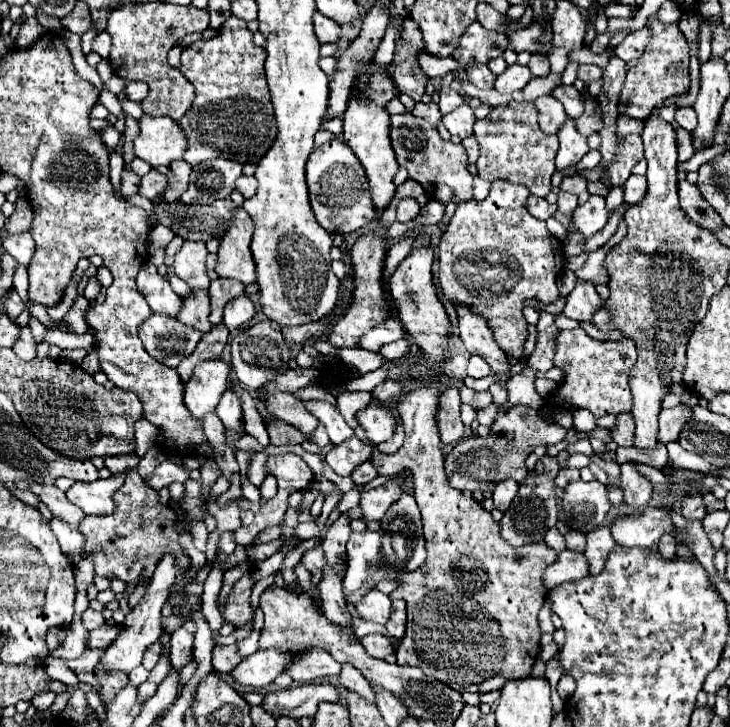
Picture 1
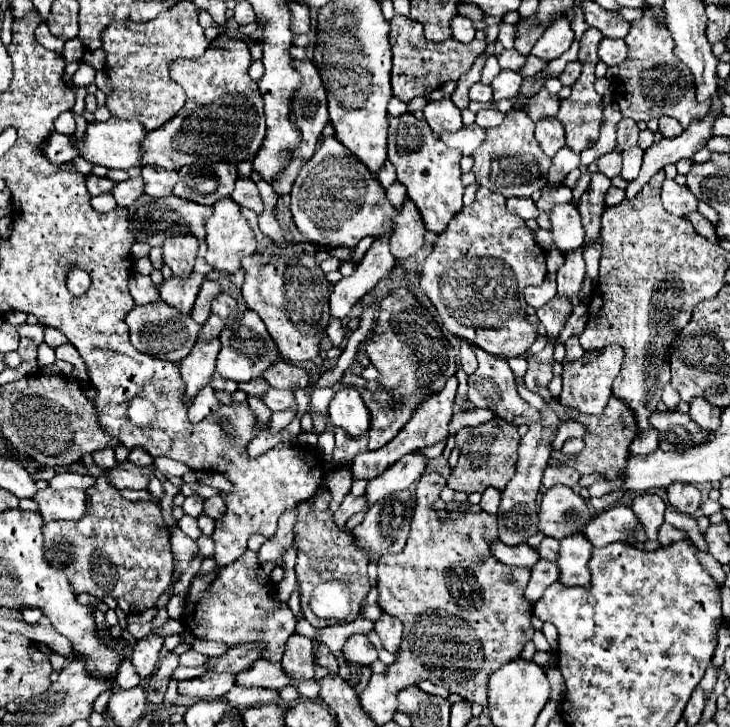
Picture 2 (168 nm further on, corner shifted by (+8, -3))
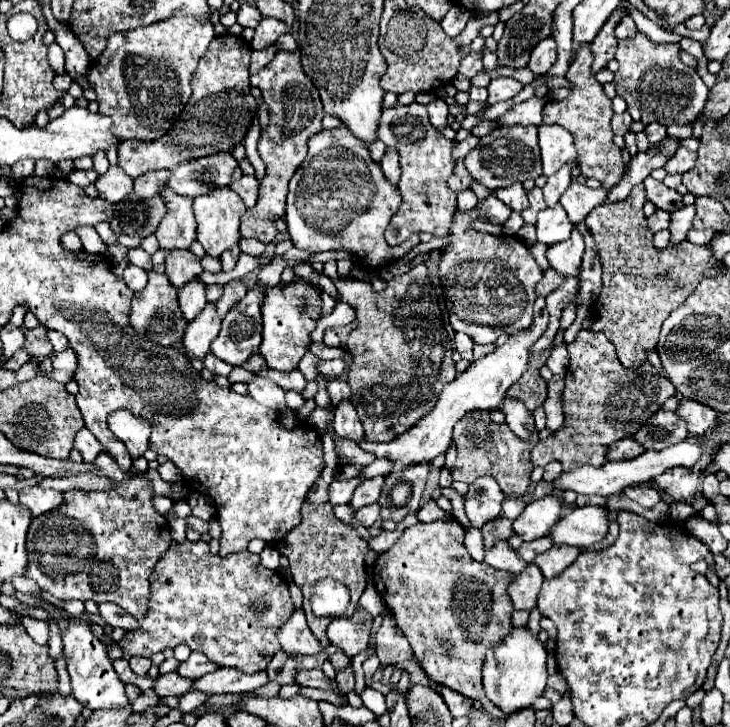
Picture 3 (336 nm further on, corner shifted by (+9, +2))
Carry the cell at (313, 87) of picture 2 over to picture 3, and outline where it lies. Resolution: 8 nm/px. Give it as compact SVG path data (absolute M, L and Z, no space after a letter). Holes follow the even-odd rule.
M277 52L275 58L251 76L251 84L263 92L263 100L269 110L269 124L259 138L259 154L267 166L265 178L259 182L257 206L249 208L241 218L241 238L257 238L263 244L271 244L277 238L275 220L285 214L287 184L299 164L307 156L307 140L315 132L321 132L323 108L317 88L305 76L299 60L299 52Z

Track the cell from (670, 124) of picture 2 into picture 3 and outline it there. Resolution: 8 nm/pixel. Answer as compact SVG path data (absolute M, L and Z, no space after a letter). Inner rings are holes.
M657 122L647 124L643 132L647 134L649 144L657 144L657 142L661 142L661 140L667 136L667 134L665 134L665 126L663 126L663 124L657 124Z

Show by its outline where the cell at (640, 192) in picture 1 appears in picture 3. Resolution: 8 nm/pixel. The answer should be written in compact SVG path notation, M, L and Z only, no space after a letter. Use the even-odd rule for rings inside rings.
M571 182L571 186L565 190L565 194L561 196L559 204L565 208L571 224L579 224L587 218L587 214L603 204L607 198L607 190L603 188L587 188L585 184L579 184L579 182Z

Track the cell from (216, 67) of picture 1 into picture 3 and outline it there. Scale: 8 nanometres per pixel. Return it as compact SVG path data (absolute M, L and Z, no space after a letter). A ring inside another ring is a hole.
M215 36L199 60L197 74L193 76L193 96L185 106L181 118L175 122L173 130L161 140L147 144L137 140L121 142L117 148L117 166L129 172L131 178L137 178L151 170L171 170L175 164L181 164L185 160L231 152L235 144L243 142L257 106L255 98L249 92L249 56L251 46L249 42L243 42L241 36Z

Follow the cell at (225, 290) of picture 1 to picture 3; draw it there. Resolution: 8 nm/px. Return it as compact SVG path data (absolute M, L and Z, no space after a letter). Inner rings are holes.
M191 280L185 288L179 288L179 308L185 320L193 320L205 308L205 284L199 280Z

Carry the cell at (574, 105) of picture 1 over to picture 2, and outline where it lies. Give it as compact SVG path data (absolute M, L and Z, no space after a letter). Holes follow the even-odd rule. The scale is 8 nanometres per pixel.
M542 87L540 93L528 99L528 105L524 107L524 111L532 117L532 121L538 121L542 117L554 117L558 113L558 105L560 105L558 95L552 95L546 87Z

